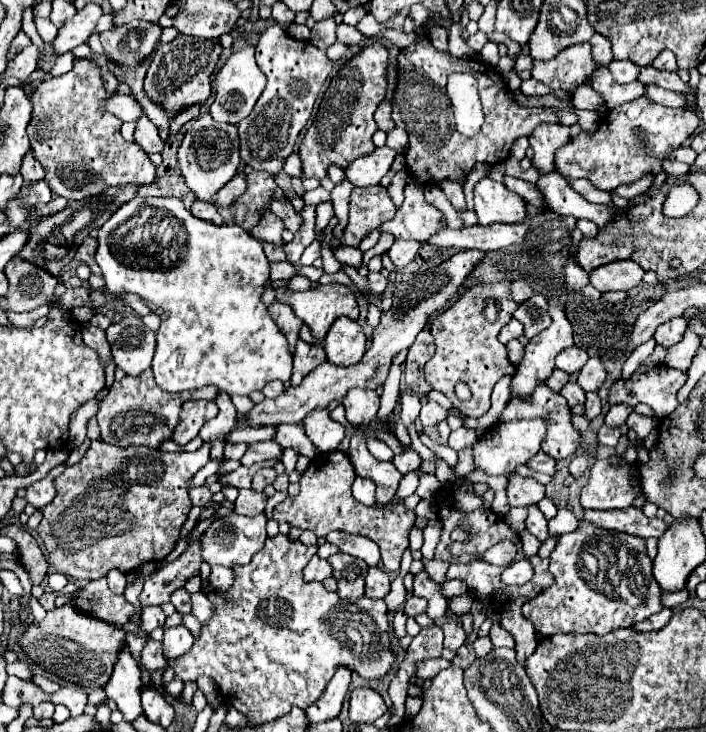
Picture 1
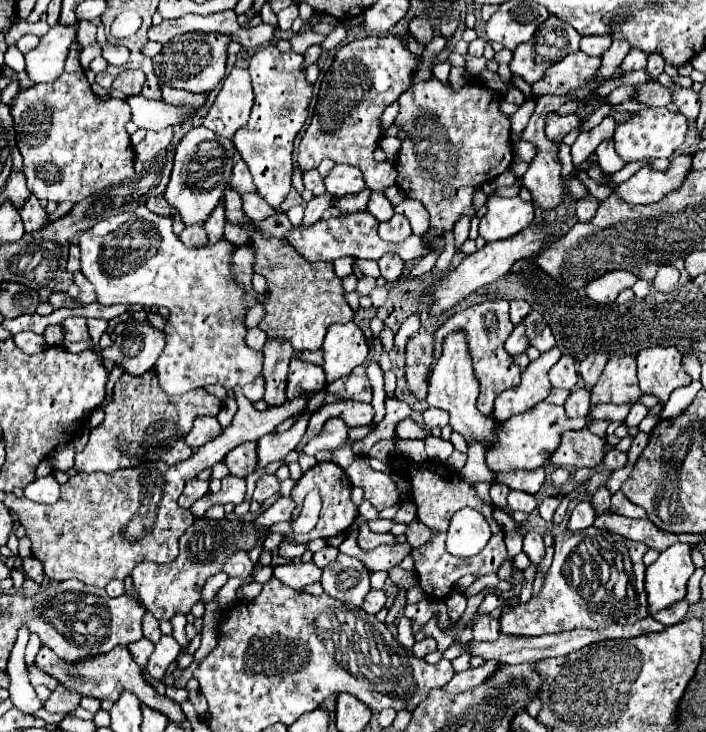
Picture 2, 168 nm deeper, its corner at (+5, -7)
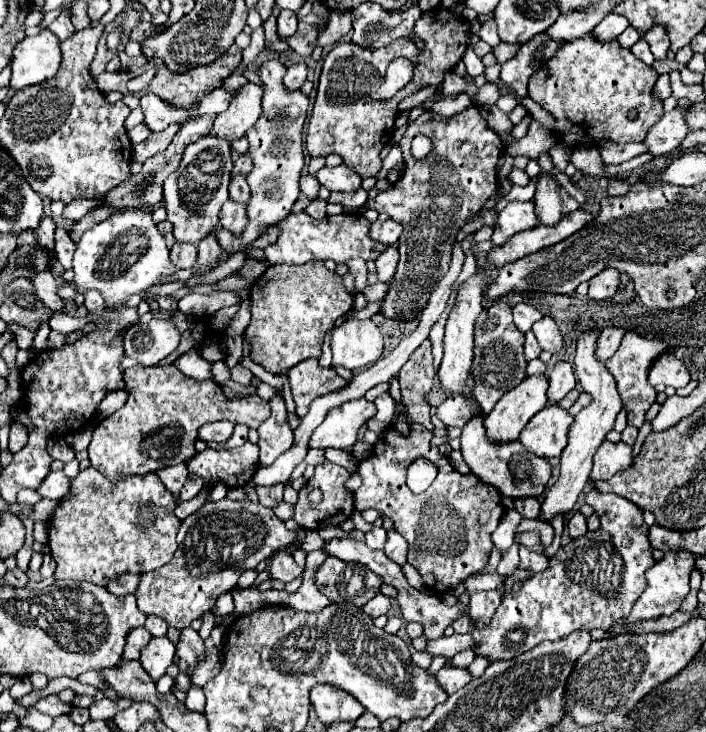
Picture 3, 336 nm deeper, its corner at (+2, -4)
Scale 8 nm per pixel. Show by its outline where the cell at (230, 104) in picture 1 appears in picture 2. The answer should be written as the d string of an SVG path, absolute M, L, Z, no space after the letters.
M232 67L230 75L222 81L222 89L214 105L204 117L204 127L220 137L232 139L232 135L248 123L252 103L254 93L248 69Z

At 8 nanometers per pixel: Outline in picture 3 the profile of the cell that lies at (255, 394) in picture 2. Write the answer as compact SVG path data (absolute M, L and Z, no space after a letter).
M237 364L235 368L229 368L229 374L231 374L231 380L235 380L235 382L239 382L239 384L245 384L245 386L249 386L249 382L251 382L251 378L253 378L251 370L243 368L241 364Z

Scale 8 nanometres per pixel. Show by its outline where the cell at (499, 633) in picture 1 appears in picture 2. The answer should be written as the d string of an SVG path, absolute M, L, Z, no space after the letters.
M474 615L468 625L472 625L476 641L494 641L498 637L498 621L492 621L488 615Z

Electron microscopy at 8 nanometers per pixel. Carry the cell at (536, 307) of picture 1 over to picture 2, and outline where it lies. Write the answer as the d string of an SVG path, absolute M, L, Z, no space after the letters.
M530 311L524 319L524 325L526 325L526 337L530 345L534 345L538 351L546 351L554 347L554 335L538 311Z

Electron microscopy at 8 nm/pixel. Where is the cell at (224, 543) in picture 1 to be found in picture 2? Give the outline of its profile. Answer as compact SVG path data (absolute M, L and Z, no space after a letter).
M240 549L234 555L230 555L226 559L226 563L222 565L222 573L226 573L228 577L246 579L250 575L250 571L252 571L252 559L246 549Z

